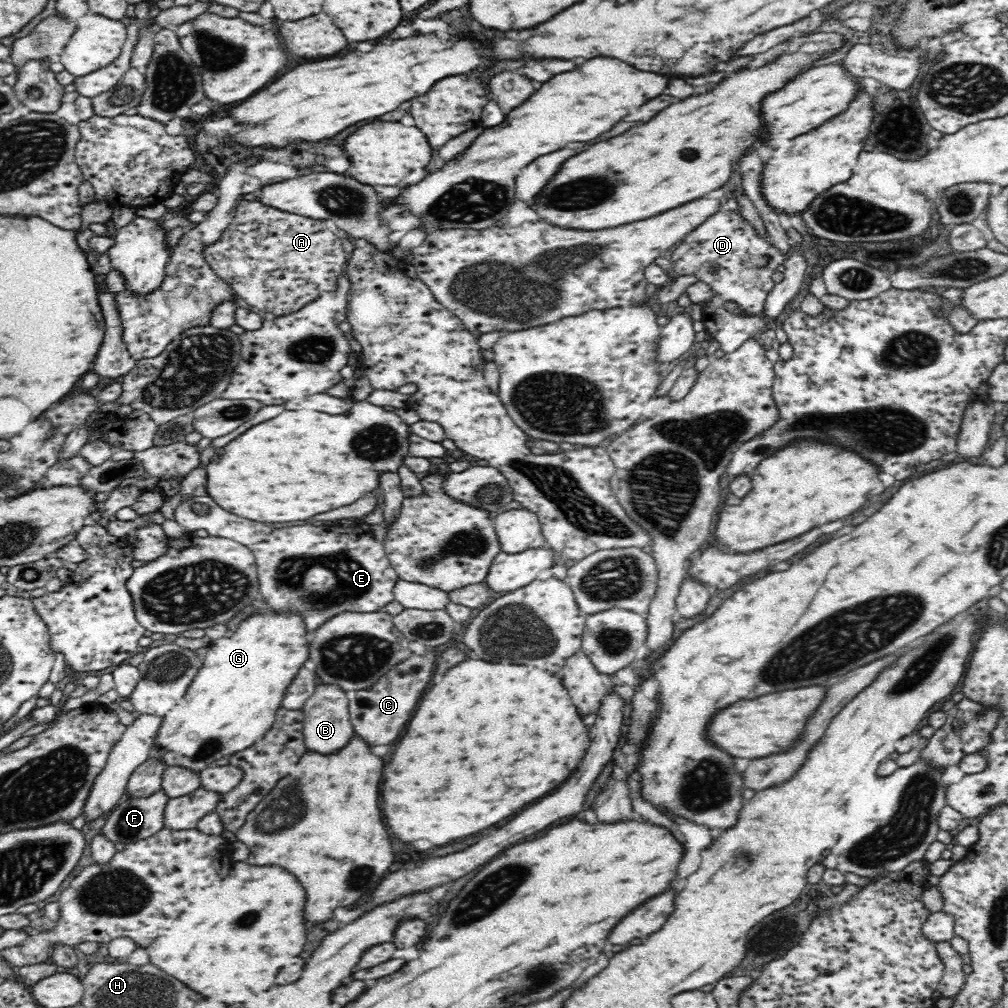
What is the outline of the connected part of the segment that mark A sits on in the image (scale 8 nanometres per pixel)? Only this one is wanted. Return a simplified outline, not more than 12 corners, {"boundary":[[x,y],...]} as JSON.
{"boundary":[[238,202],[203,248],[214,273],[276,318],[336,290],[334,221]]}

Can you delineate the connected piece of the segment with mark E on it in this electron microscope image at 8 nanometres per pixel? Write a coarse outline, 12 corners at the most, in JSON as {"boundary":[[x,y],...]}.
{"boundary":[[290,526],[251,545],[261,598],[307,632],[395,600],[370,532]]}

